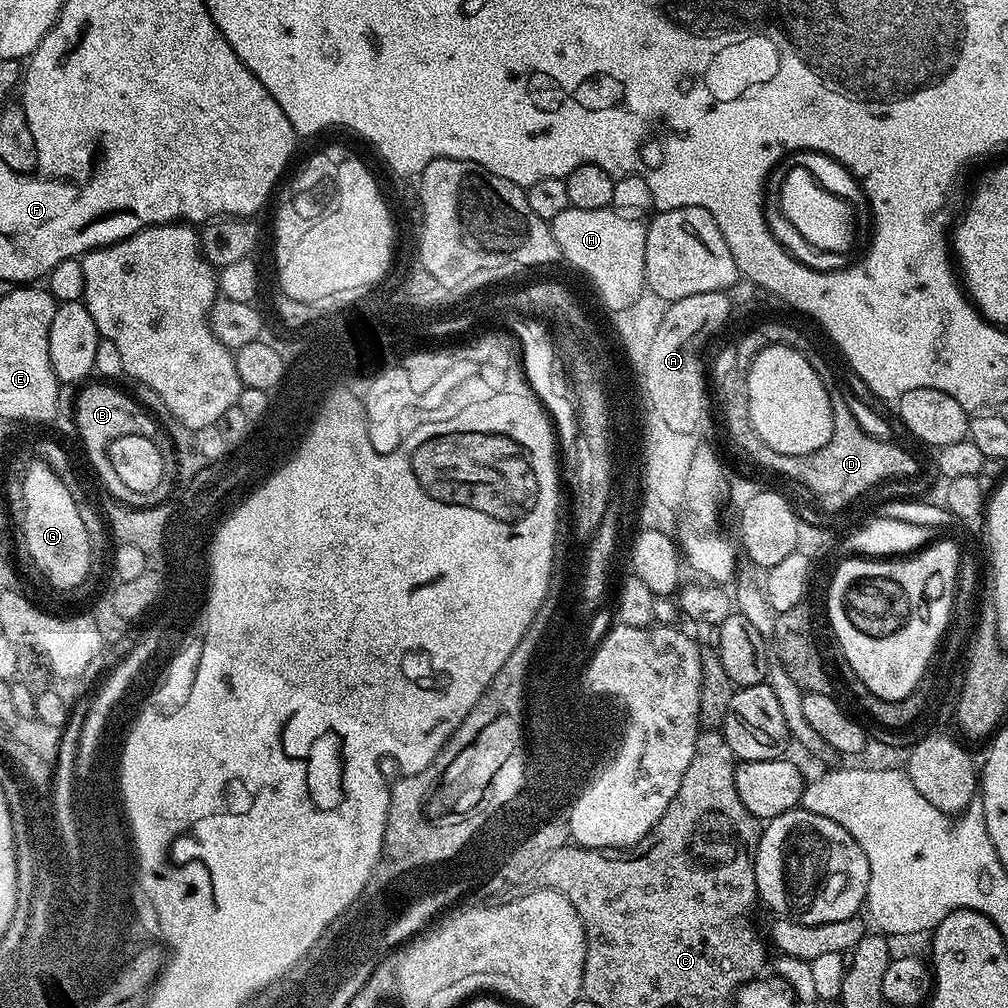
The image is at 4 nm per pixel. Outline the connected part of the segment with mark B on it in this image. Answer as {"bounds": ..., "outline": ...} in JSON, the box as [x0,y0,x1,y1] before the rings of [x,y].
{"bounds":[75,382,162,507],"outline":[[[108,382],[98,383],[100,384],[89,383],[84,386],[89,386],[89,388],[81,387],[77,391],[75,400],[77,430],[84,435],[84,440],[87,440],[88,453],[91,453],[92,460],[95,461],[95,466],[100,471],[100,476],[107,481],[108,487],[104,492],[116,501],[132,500],[132,503],[144,507],[144,494],[138,494],[138,490],[128,492],[130,486],[124,485],[118,479],[114,466],[110,466],[108,447],[114,442],[114,438],[122,438],[126,434],[142,434],[142,438],[156,440],[161,435],[162,429],[151,414],[145,411],[127,391],[126,393],[119,392],[118,389],[111,388],[113,385]]]}

